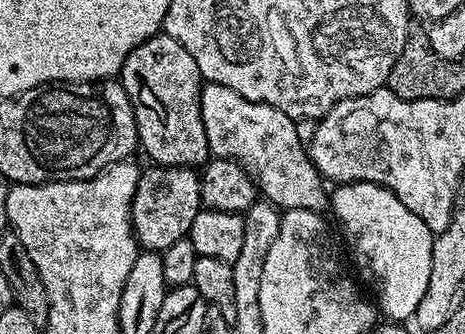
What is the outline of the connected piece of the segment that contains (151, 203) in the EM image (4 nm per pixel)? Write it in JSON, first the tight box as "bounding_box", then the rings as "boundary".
{"bounding_box":[131,166,201,252],"boundary":[[[149,166],[142,171],[137,183],[137,193],[131,206],[131,222],[133,223],[133,234],[137,237],[138,245],[142,249],[151,252],[164,252],[167,246],[186,239],[191,230],[191,222],[195,222],[195,214],[201,212],[201,177],[192,168],[162,168],[160,166]]]}

